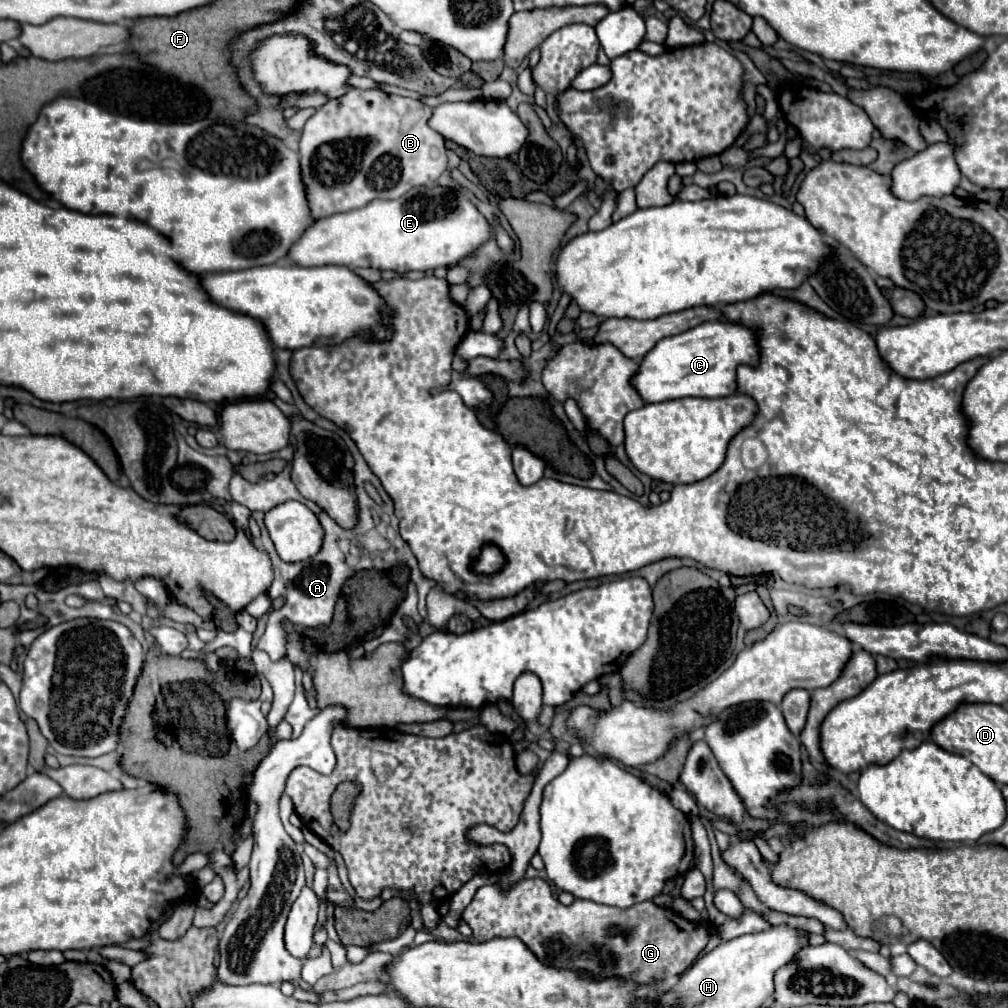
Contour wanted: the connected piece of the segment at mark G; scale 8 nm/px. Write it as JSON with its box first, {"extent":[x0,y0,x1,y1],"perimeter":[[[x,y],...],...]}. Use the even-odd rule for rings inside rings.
{"extent":[461,878,709,984],"perimeter":[[[523,878],[517,884],[513,884],[507,892],[499,890],[497,886],[483,886],[475,892],[471,904],[463,910],[461,916],[473,930],[473,938],[477,942],[487,942],[495,936],[499,938],[517,936],[535,952],[535,956],[541,962],[549,966],[585,970],[597,978],[611,978],[611,976],[633,978],[639,984],[651,984],[653,980],[663,980],[667,976],[683,974],[709,942],[707,910],[701,912],[699,922],[691,922],[679,916],[671,908],[659,908],[657,904],[653,904],[653,900],[645,900],[629,908],[615,908],[615,906],[603,906],[591,900],[575,898],[571,906],[565,906],[551,894],[549,884],[541,878],[533,878],[533,880]]]}

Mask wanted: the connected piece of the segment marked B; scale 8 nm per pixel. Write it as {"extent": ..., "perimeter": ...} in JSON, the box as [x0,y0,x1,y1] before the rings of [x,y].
{"extent":[299,88,447,218],"perimeter":[[[359,88],[317,108],[299,142],[313,218],[357,210],[375,198],[399,198],[413,186],[437,182],[447,170],[447,148],[445,138],[427,124],[431,116],[433,108],[421,100]]]}

